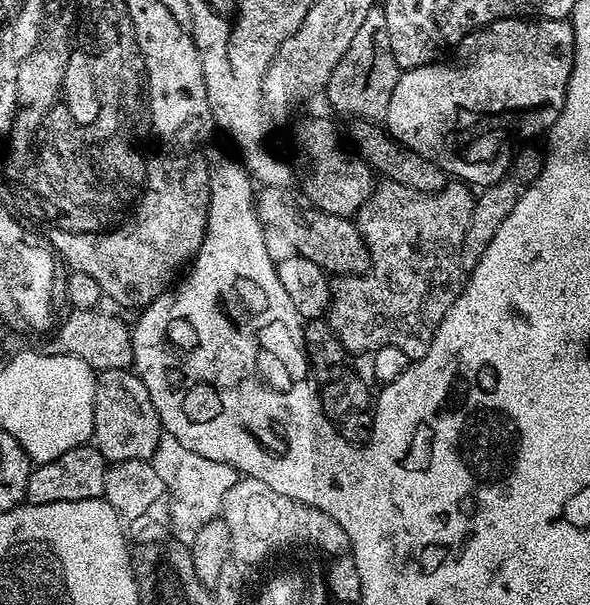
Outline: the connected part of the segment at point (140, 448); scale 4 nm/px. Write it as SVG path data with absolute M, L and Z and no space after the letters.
M103 369L94 383L94 436L93 444L105 455L107 462L140 459L150 461L158 440L164 435L162 420L158 417L144 387L142 378L130 369Z

